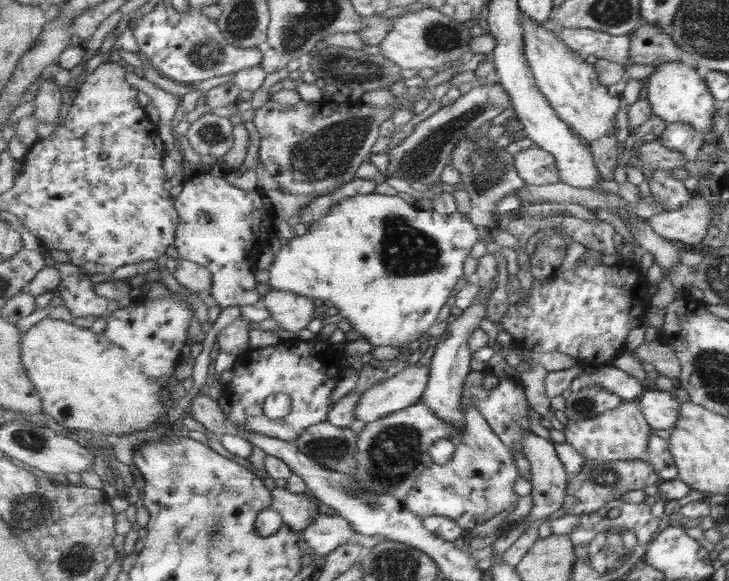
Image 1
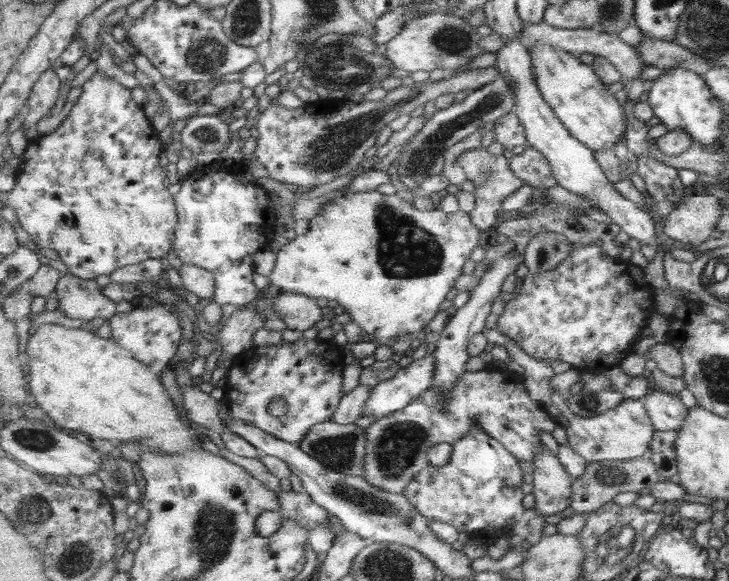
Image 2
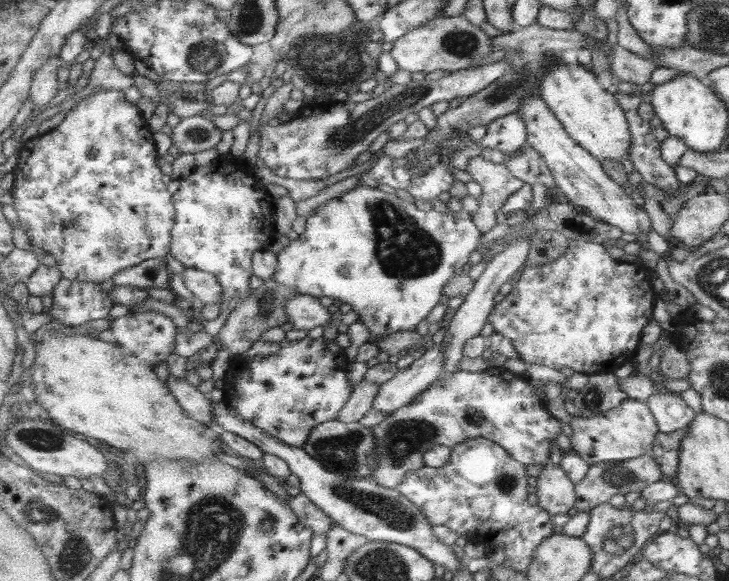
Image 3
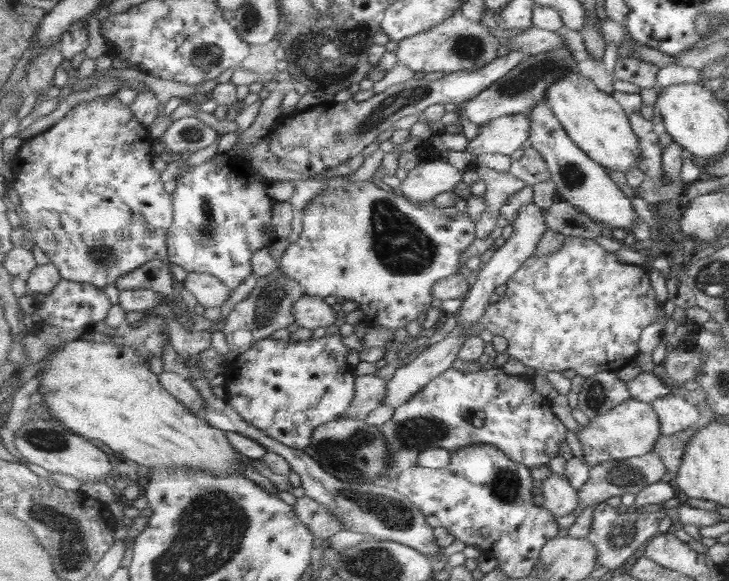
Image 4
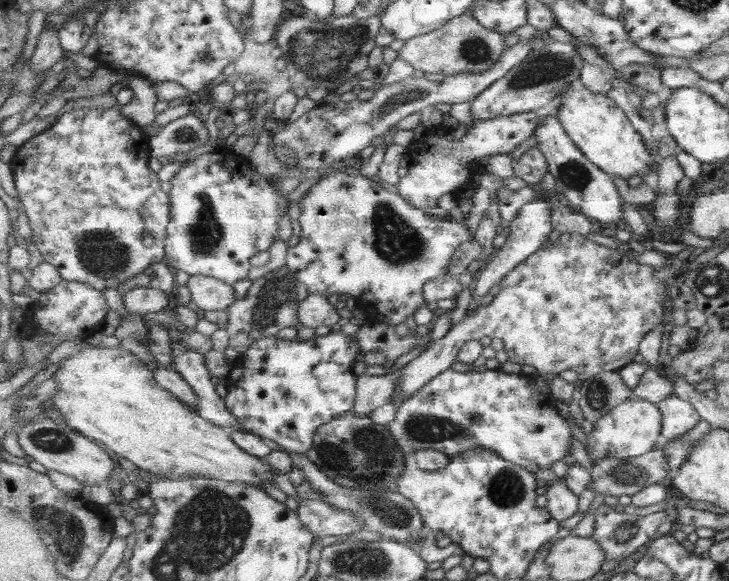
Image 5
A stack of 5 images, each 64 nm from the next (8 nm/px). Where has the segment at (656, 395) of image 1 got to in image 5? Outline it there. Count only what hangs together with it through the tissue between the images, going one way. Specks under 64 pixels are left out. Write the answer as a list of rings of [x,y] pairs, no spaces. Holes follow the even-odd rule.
[[[671,395],[658,403],[661,409],[661,440],[673,440],[685,435],[697,422],[700,415],[688,401]]]

